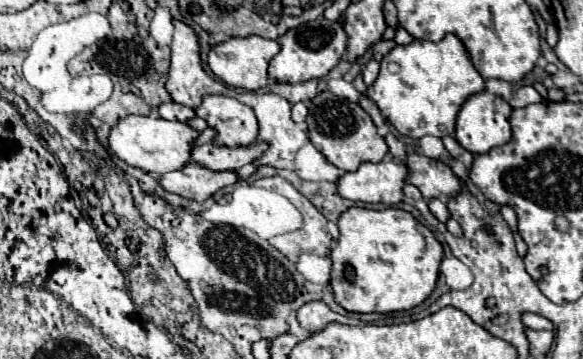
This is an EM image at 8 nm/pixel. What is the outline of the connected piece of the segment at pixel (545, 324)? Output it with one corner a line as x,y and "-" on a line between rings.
523,314
523,324
531,330
553,330
553,322
539,314

